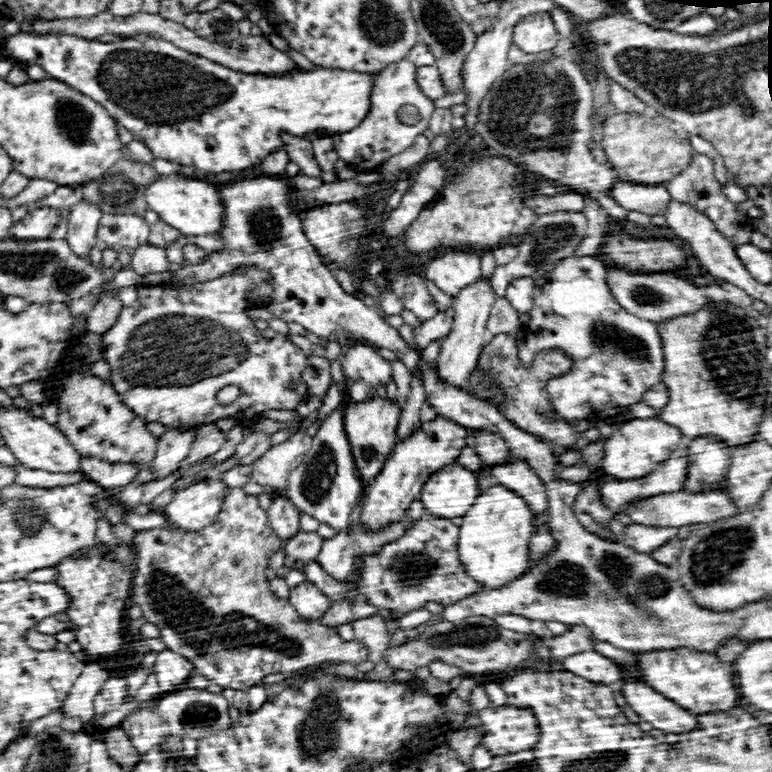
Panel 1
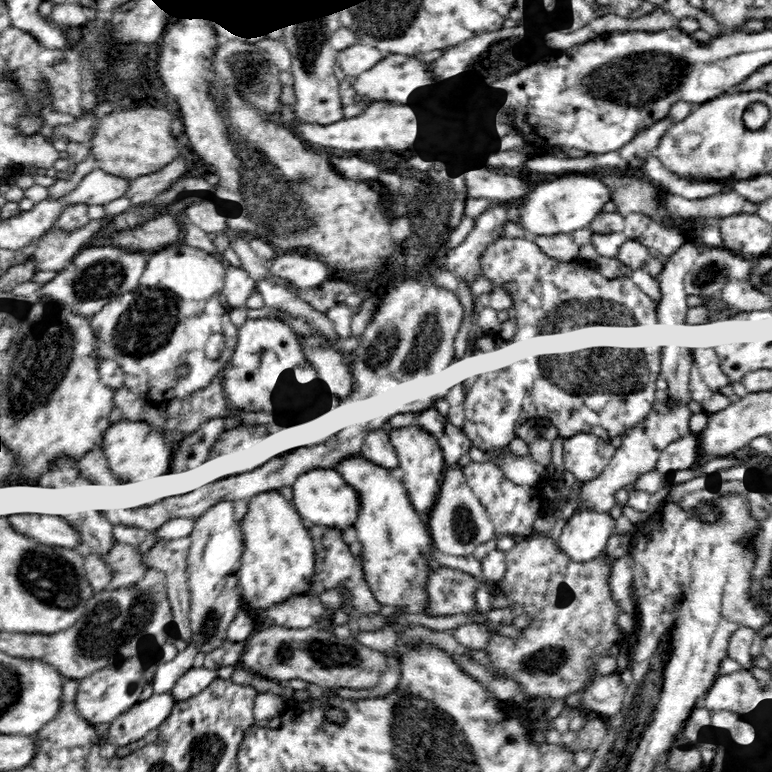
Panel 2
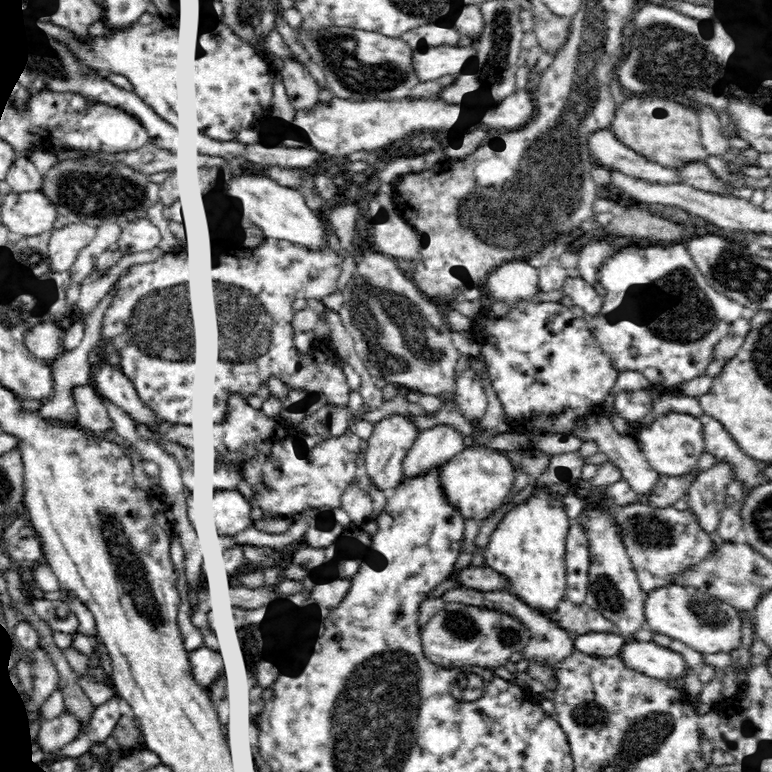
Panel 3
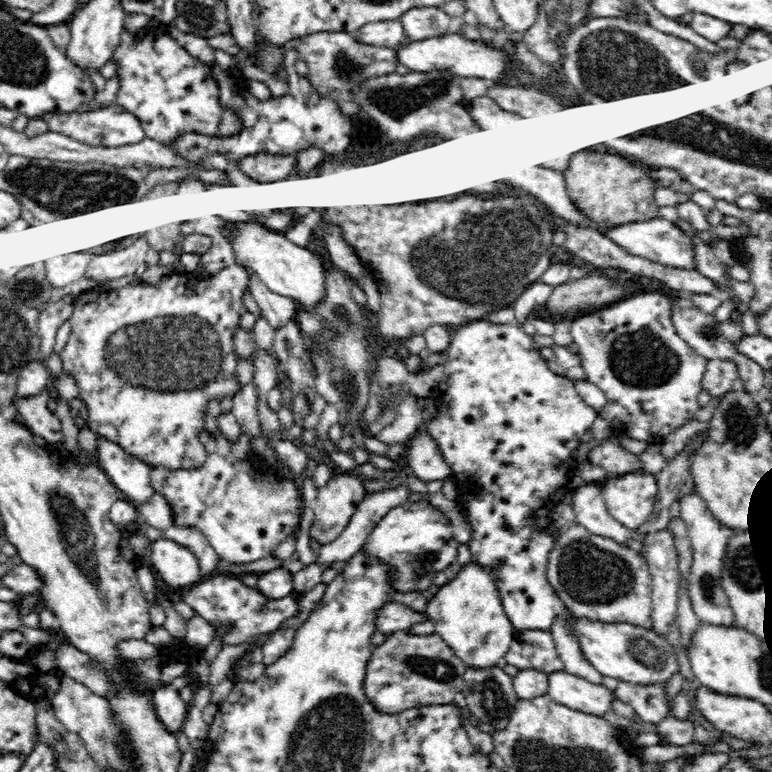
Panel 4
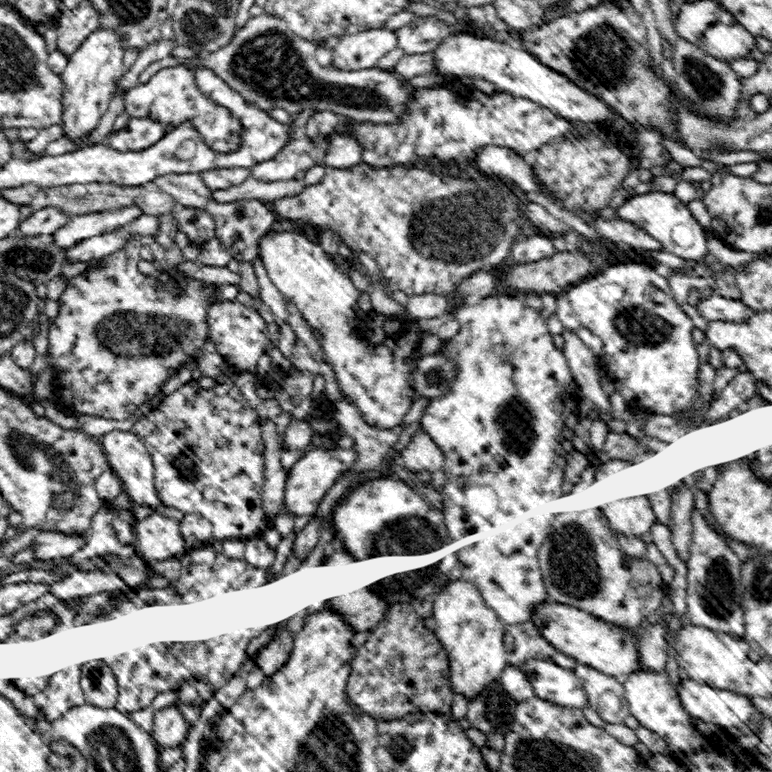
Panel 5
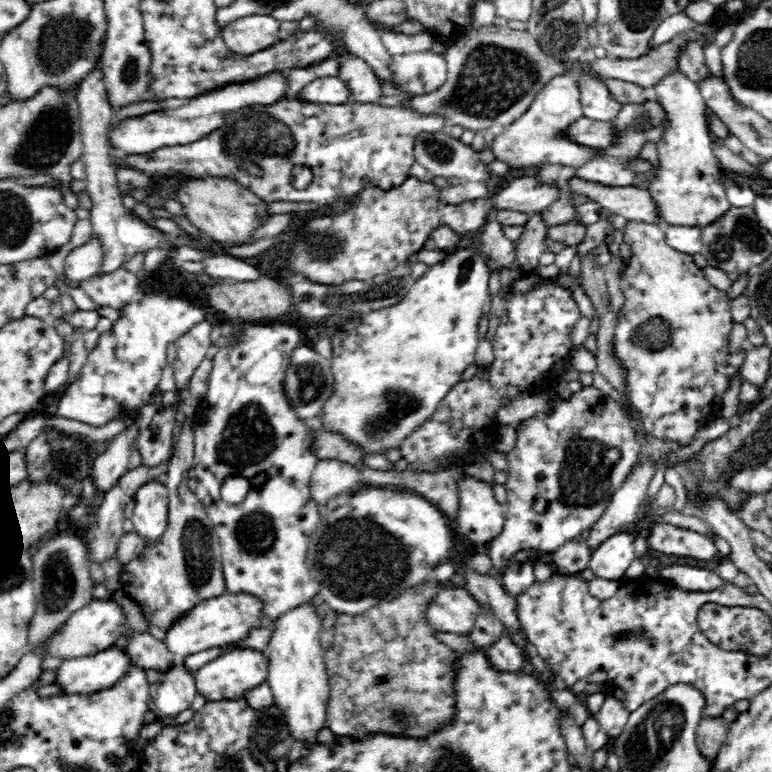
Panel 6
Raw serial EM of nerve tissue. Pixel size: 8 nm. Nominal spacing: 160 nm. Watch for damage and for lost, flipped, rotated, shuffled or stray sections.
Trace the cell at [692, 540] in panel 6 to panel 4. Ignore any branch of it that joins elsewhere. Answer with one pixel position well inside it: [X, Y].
[21, 579]

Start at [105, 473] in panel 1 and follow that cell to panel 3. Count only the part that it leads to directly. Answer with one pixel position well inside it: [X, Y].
[90, 415]

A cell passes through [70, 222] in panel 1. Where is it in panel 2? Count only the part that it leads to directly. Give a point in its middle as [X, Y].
[676, 354]

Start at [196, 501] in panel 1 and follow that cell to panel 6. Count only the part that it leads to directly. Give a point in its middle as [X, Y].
[611, 561]

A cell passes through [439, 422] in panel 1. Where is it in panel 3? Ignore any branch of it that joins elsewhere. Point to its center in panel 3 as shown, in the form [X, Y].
[363, 728]

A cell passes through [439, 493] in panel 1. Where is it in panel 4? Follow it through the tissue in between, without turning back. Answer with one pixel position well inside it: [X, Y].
[413, 537]

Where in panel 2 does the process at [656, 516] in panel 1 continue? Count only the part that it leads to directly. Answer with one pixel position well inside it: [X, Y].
[52, 531]

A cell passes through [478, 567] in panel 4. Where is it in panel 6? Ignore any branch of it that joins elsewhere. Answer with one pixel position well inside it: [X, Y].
[297, 676]

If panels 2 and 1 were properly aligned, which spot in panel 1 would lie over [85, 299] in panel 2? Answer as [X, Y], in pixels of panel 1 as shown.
[690, 324]

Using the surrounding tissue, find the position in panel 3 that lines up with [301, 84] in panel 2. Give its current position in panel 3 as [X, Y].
[507, 60]

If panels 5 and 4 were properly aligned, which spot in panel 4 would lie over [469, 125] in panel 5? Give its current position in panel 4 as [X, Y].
[468, 118]

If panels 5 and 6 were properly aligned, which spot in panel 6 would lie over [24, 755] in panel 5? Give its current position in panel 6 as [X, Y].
[753, 722]

